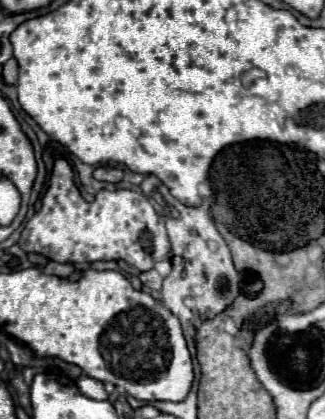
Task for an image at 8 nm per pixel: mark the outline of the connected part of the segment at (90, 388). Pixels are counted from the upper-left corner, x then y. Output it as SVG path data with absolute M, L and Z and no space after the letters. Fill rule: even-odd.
M80 376L76 380L80 392L88 398L94 398L94 400L108 400L108 392L104 390L104 384L94 380L94 378L88 378L88 376Z

